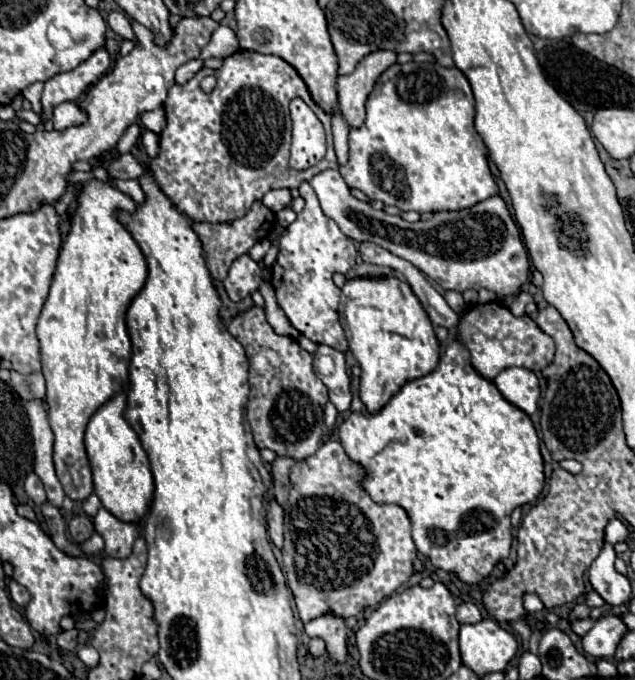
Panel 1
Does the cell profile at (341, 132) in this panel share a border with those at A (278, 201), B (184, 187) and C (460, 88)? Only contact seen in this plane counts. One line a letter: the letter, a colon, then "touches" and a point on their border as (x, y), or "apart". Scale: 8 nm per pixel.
A: apart
B: touches (332, 141)
C: touches (347, 148)

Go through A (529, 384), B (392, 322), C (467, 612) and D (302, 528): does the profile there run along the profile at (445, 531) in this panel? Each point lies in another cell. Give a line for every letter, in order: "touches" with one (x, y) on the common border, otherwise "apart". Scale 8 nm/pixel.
A: touches (509, 401)
B: touches (405, 383)
C: apart
D: touches (372, 498)

